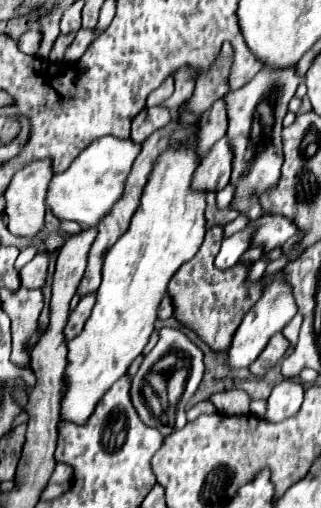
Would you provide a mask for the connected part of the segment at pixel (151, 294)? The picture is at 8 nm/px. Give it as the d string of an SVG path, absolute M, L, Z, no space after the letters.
M178 112L180 120L184 124L190 124L188 130L178 130L172 134L172 148L166 150L152 174L150 180L142 192L142 200L138 210L132 216L130 228L116 240L116 244L110 248L110 252L104 258L102 266L102 284L98 288L98 300L96 306L90 314L90 318L84 324L84 330L68 342L68 366L66 366L66 380L68 380L68 392L62 398L62 410L60 416L72 422L86 422L88 416L92 414L94 406L98 400L104 396L104 392L120 378L126 374L128 366L132 360L144 350L148 344L148 338L154 330L154 322L158 320L158 306L162 298L168 294L168 282L180 270L184 262L188 262L200 248L204 234L206 234L206 220L204 220L204 210L206 210L206 196L202 192L192 192L190 190L190 180L192 172L198 166L198 156L194 154L194 148L188 146L188 136L194 132L194 122L196 116L190 112Z

